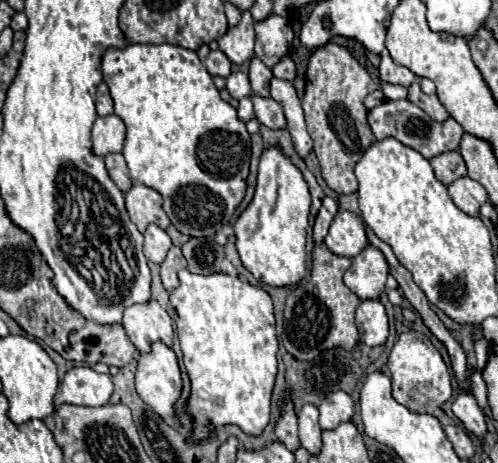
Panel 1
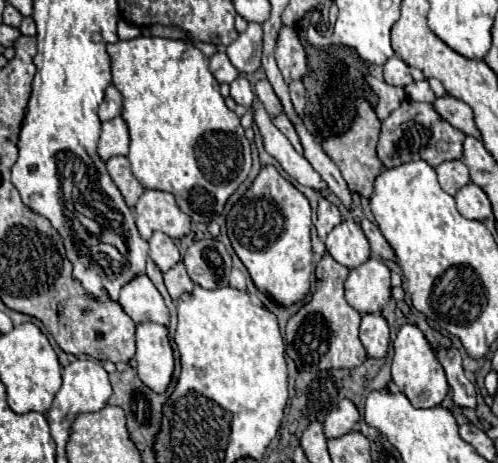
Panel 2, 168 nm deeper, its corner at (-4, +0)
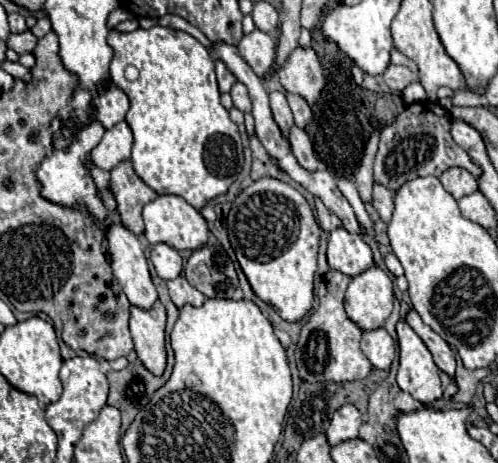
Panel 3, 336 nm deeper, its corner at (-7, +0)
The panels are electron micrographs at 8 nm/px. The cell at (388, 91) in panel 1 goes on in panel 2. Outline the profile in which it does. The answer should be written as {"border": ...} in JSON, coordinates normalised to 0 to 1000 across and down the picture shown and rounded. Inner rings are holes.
{"border":[[[847,173],[847,177],[827,177],[827,181],[819,181],[811,194],[815,194],[819,212],[839,216],[839,220],[867,220],[867,216],[876,216],[876,207],[871,207],[871,199],[863,194],[863,186],[859,186],[855,173]]]}

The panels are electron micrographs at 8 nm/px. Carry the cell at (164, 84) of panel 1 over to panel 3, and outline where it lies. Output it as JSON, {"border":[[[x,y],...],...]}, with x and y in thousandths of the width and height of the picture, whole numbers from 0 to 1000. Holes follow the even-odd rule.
{"border":[[[327,56],[255,73],[223,65],[215,95],[231,112],[223,173],[263,220],[251,259],[271,298],[263,354],[275,380],[315,419],[355,419],[400,454],[452,419],[480,380],[492,337],[480,276],[440,216],[420,108],[376,69]],[[247,138],[271,138],[279,151],[271,177],[247,164]]]}

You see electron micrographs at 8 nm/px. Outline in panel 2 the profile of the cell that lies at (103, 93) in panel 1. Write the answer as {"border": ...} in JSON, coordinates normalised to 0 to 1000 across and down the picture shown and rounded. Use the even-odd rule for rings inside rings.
{"border":[[[221,181],[209,203],[209,220],[197,233],[197,251],[209,263],[209,259],[233,255],[241,242],[245,242],[245,203],[237,199],[237,190],[229,181]]]}

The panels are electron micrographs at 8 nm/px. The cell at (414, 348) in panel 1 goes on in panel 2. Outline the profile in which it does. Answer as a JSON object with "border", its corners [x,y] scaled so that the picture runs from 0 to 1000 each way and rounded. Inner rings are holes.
{"border":[[[811,700],[795,721],[791,773],[787,773],[787,821],[799,834],[799,842],[807,851],[815,851],[815,860],[835,881],[880,877],[900,847],[892,795],[884,795],[884,782],[876,778],[867,752],[863,752],[863,739],[843,717],[843,708],[831,700]]]}

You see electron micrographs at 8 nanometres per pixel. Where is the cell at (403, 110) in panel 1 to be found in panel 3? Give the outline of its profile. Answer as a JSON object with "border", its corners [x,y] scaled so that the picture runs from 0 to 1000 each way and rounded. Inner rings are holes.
{"border":[[[833,220],[817,229],[785,268],[765,281],[761,328],[753,337],[753,393],[797,410],[817,389],[837,380],[886,380],[906,359],[938,363],[950,380],[962,380],[966,367],[942,346],[938,328],[906,302],[906,259],[902,242],[878,220]]]}

